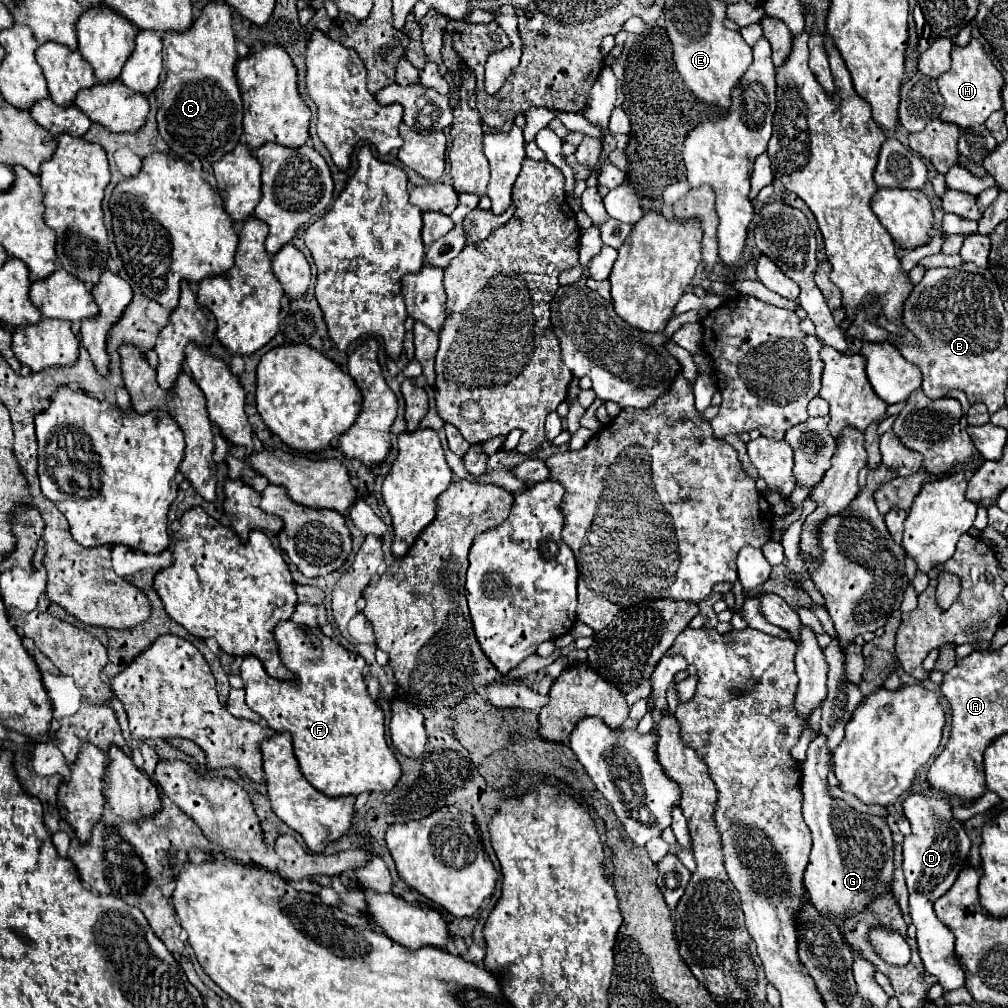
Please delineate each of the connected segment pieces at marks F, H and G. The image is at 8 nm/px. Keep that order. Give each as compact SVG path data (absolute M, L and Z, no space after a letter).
M292 620L274 630L280 658L294 674L292 682L268 678L258 658L244 658L240 676L244 680L246 704L260 714L274 732L290 732L294 756L306 780L322 794L358 796L362 792L390 792L400 778L400 764L386 744L384 712L370 698L364 680L364 658L332 642L322 630L304 628Z
M974 38L962 48L954 46L950 58L952 58L950 70L940 74L938 78L938 90L944 98L944 110L940 118L944 122L954 122L960 128L968 128L972 124L984 124L992 112L1002 108L1002 98L1000 98L1000 90L1004 84L1002 74L986 56L982 44Z
M816 736L802 762L802 814L812 832L812 854L804 874L804 886L818 910L824 910L840 928L844 916L864 910L872 898L884 894L892 882L892 832L888 824L870 814L856 812L844 800L832 798L826 774L830 770L830 754L826 750L824 736Z

